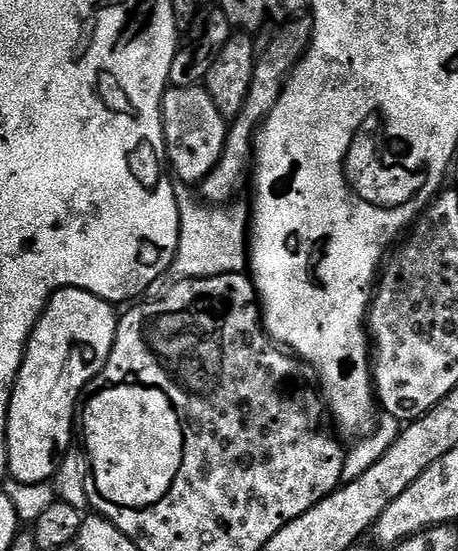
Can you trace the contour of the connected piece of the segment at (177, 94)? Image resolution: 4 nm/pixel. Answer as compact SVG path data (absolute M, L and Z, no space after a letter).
M196 85L166 88L165 97L161 101L161 122L165 132L167 165L176 180L194 183L204 181L219 163L229 134L229 125L214 107L209 90Z

